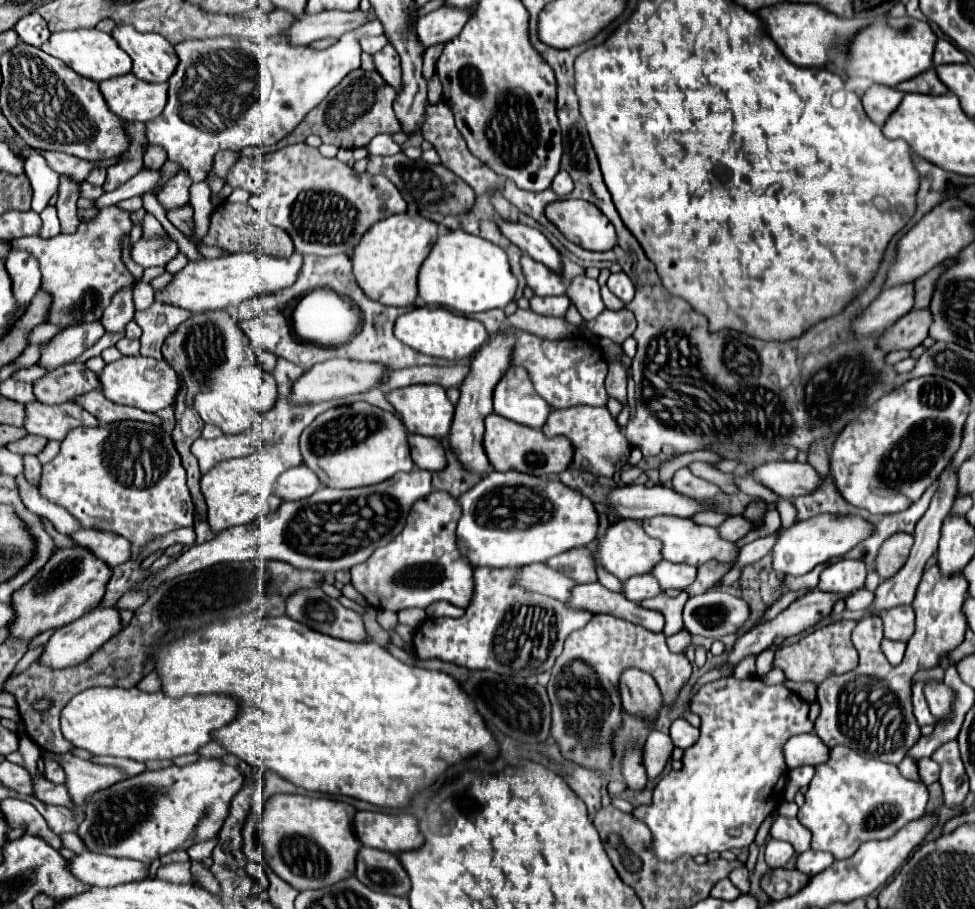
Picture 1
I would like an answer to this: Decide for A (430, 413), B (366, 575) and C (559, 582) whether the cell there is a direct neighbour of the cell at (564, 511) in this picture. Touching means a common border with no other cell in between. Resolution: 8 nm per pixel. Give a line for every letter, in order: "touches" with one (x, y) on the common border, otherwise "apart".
A: apart
B: touches (456, 536)
C: touches (531, 564)

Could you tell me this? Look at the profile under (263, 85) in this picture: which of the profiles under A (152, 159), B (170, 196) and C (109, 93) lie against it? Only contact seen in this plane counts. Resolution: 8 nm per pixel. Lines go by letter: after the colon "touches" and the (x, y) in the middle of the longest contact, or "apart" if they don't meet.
A: touches (161, 147)
B: touches (187, 175)
C: touches (164, 106)

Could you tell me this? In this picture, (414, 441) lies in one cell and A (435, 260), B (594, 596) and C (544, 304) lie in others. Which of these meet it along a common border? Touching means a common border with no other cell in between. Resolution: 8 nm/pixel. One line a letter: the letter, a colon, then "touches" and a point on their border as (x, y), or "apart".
A: apart
B: apart
C: apart

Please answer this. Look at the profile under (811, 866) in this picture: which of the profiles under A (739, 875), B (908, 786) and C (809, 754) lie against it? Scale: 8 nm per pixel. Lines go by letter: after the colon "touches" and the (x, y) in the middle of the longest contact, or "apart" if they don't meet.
A: apart
B: touches (824, 851)
C: apart

